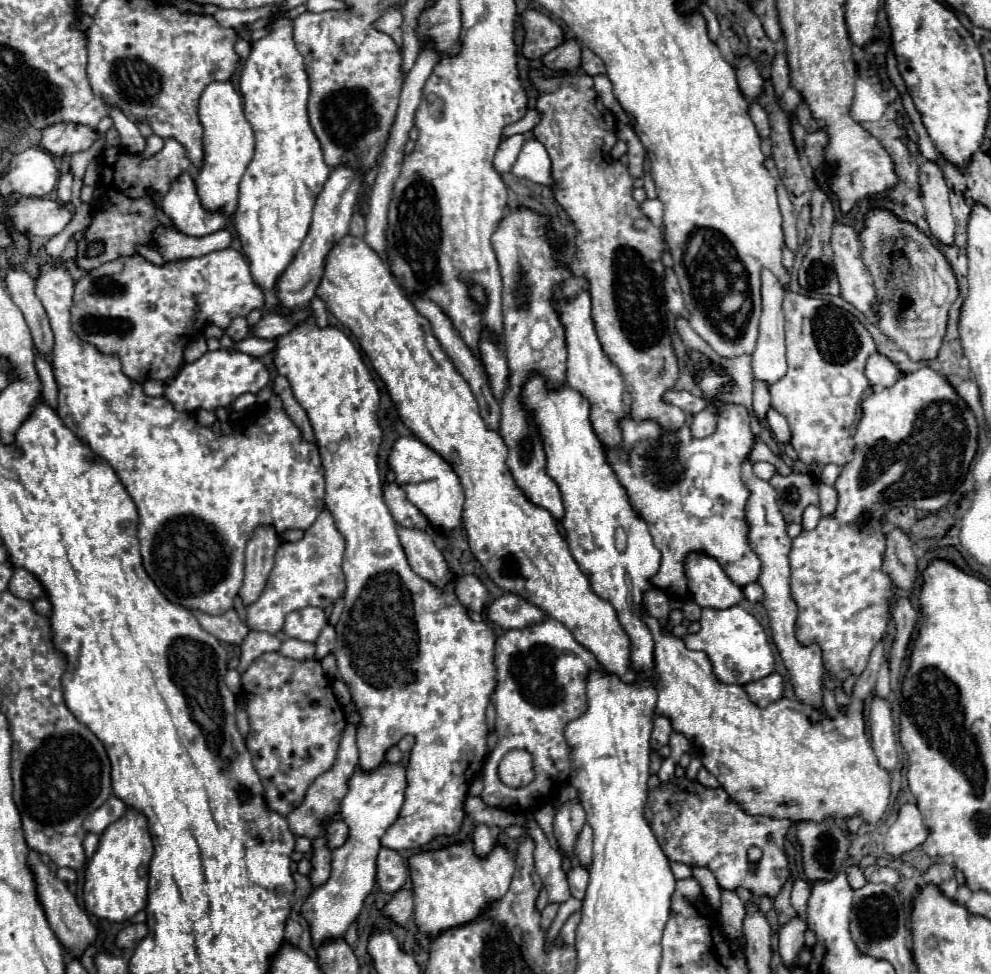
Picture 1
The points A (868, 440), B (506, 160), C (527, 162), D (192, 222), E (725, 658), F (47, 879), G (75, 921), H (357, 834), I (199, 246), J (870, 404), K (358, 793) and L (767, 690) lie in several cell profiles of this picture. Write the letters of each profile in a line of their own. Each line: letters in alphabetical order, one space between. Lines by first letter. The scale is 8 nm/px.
A J
B
C
D
E
F G
H K
I
L

